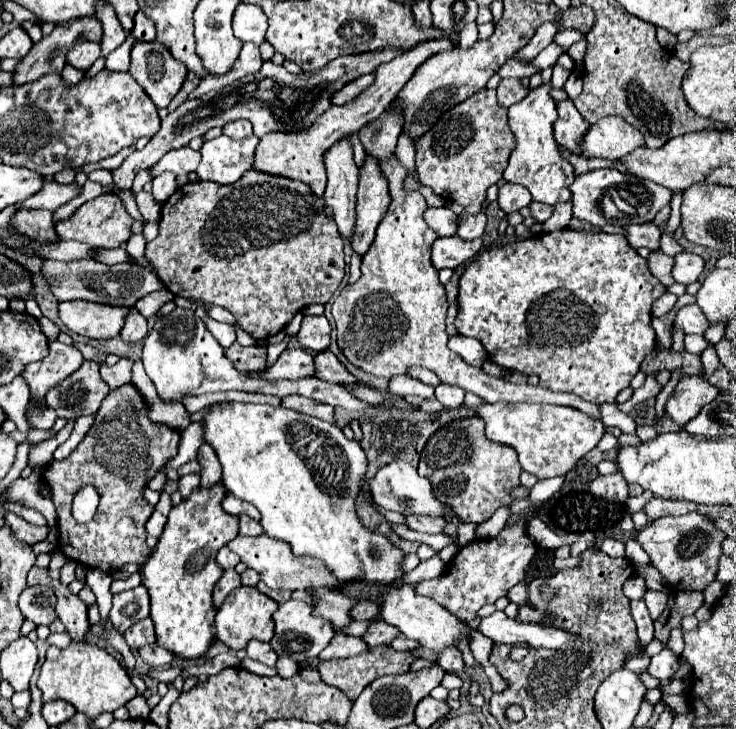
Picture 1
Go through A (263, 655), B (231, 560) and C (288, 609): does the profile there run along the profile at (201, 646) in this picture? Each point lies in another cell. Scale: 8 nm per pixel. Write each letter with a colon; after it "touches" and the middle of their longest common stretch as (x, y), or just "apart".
A: apart
B: touches (216, 557)
C: apart

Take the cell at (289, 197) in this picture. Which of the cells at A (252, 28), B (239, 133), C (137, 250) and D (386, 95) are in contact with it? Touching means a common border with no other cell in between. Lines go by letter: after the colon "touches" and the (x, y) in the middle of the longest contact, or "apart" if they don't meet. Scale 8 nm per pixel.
A: apart
B: apart
C: touches (145, 256)
D: touches (289, 178)

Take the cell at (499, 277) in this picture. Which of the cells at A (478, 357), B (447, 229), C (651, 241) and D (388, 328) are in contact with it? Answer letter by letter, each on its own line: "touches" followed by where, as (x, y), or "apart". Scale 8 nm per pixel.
A: touches (478, 340)
B: apart
C: touches (629, 242)
D: touches (569, 391)

